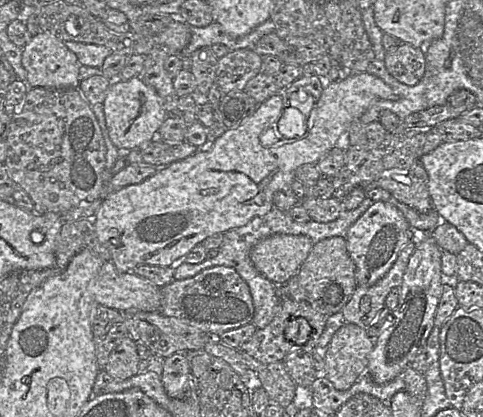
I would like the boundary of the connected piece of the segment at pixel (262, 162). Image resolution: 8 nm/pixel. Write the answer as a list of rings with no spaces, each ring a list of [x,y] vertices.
[[[370,73],[345,75],[323,89],[310,113],[307,130],[299,138],[287,138],[279,130],[279,120],[287,105],[287,98],[285,90],[271,96],[238,127],[228,129],[212,143],[207,142],[195,154],[159,168],[153,176],[139,184],[128,185],[105,195],[93,224],[99,242],[107,249],[110,261],[119,272],[133,272],[139,265],[171,266],[208,237],[242,227],[254,217],[267,214],[274,206],[274,193],[284,186],[291,186],[300,166],[317,164],[372,103],[397,100],[398,95],[383,80]]]

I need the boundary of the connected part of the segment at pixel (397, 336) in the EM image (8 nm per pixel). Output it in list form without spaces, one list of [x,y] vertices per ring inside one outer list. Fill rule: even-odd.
[[[427,232],[417,233],[418,243],[400,285],[398,305],[388,314],[384,330],[374,340],[374,347],[368,355],[366,373],[377,384],[393,380],[410,366],[415,357],[425,351],[427,339],[435,326],[435,314],[443,290],[442,250]]]

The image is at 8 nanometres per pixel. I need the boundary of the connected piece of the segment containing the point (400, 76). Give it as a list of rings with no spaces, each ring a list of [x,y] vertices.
[[[401,43],[396,48],[386,51],[385,65],[396,80],[413,86],[424,76],[426,58],[420,47]]]

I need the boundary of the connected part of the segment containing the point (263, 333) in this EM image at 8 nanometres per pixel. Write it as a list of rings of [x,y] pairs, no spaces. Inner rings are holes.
[[[282,298],[280,303],[280,311],[275,315],[273,320],[264,328],[257,329],[254,335],[238,349],[244,358],[248,367],[257,372],[259,368],[264,367],[270,363],[284,362],[284,358],[288,353],[294,350],[304,350],[311,353],[317,347],[318,339],[320,338],[329,315],[323,314],[314,309],[308,302],[295,301],[292,298]],[[297,317],[303,317],[312,327],[312,332],[308,341],[304,344],[296,344],[288,341],[285,336],[285,328],[292,320]]]

